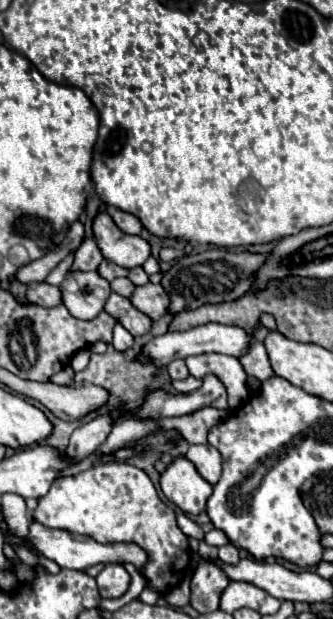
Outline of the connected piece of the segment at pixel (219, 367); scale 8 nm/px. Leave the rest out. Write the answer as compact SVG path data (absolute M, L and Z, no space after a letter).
M198 354L198 356L188 356L186 366L194 378L204 378L206 374L216 374L228 390L230 410L240 408L240 404L244 404L244 400L248 400L246 372L238 358L226 356L226 354Z

